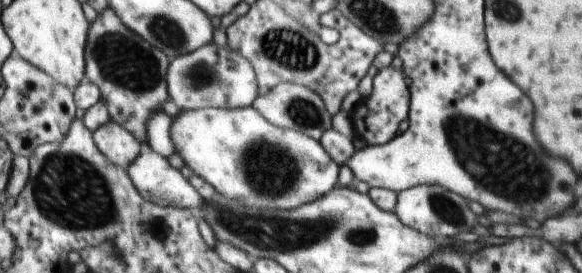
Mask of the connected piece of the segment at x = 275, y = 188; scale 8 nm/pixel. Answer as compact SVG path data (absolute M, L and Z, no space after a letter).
M253 105L242 109L184 109L171 119L174 151L217 193L246 207L282 211L316 202L336 185L338 166L319 140L270 123Z

